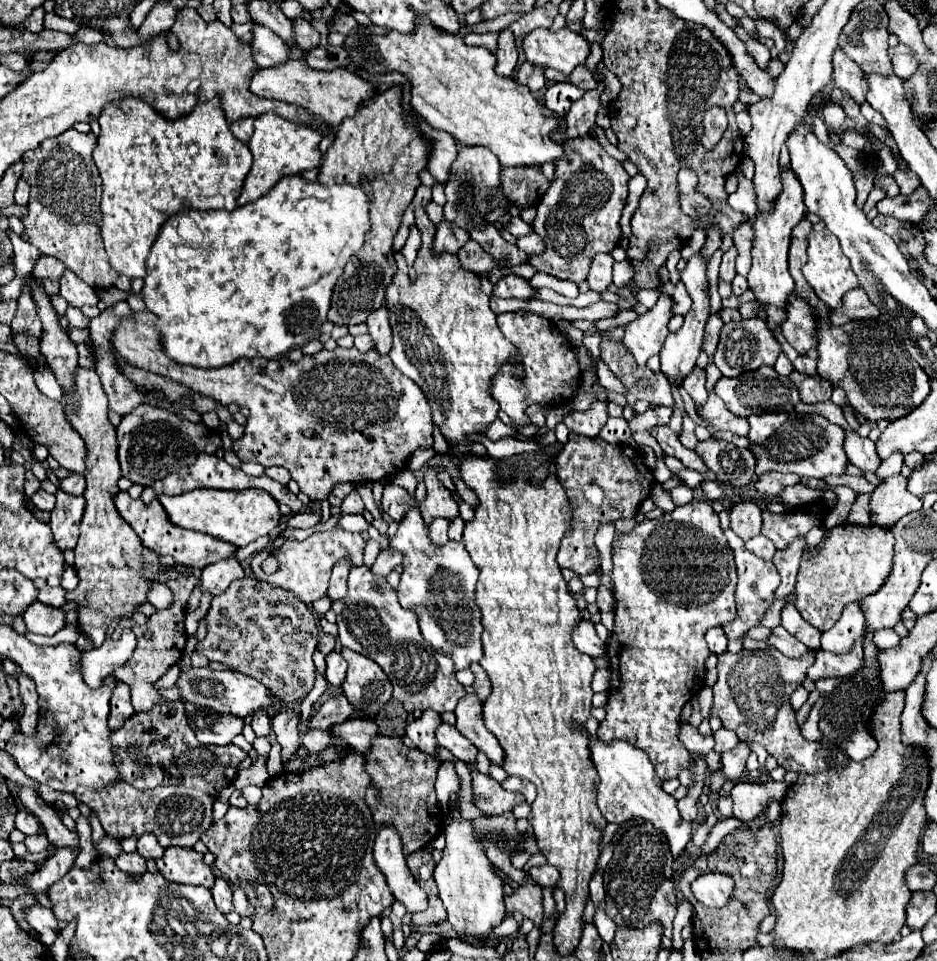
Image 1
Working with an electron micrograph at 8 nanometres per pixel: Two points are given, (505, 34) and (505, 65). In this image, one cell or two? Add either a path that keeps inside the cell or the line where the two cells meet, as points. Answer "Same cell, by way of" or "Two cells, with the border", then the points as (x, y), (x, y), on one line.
Same cell, by way of (506, 64)

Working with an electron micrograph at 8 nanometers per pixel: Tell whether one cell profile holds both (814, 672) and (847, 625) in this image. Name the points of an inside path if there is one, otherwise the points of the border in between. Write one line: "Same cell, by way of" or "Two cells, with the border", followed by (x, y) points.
Two cells, with the border (821, 648), (823, 651), (828, 651), (831, 653), (848, 653), (849, 649), (851, 649), (852, 647), (852, 644), (855, 642), (855, 639), (864, 636)

